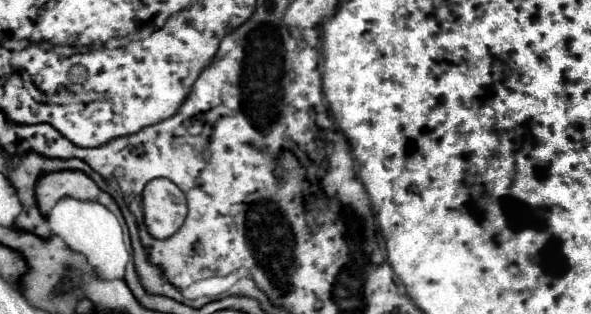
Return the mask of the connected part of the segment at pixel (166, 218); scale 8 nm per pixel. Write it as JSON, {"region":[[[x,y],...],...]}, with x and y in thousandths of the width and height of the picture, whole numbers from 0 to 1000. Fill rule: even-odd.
{"region":[[[283,567],[255,573],[242,605],[245,720],[259,758],[286,758],[303,732],[316,688],[310,605]]]}

